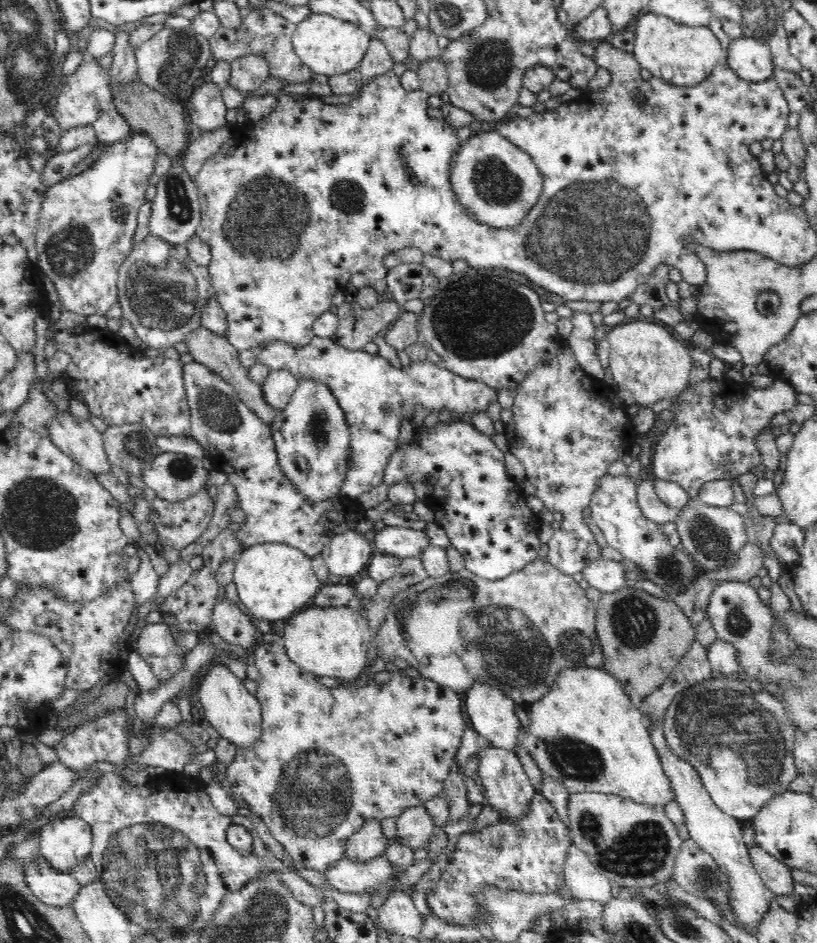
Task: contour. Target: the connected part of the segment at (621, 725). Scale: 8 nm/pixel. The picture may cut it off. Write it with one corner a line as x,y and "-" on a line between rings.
590,667
564,669
555,680
552,690
549,690
542,698
540,698
540,700
537,700
528,706
527,711
530,718
530,731
523,733
520,744
528,750
529,754
535,759
539,768
543,770
543,772
547,772
547,774
553,776
556,780
560,780
569,792
588,790
604,792
606,794
617,794
621,797
630,797
632,801
637,802
640,805
650,807
650,809
664,809
664,806
668,806
668,804
670,804
670,802
674,802
674,800
676,801
672,781
668,778
662,761
660,760
658,751
651,741
645,716
636,706
635,698
631,697
626,692
625,686
606,670
603,671

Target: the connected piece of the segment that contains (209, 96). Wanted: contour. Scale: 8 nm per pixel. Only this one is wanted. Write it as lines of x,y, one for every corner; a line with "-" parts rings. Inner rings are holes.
209,79
194,88
185,107
189,121
198,126
203,133
218,132
229,126
226,121
227,108
221,95
221,87

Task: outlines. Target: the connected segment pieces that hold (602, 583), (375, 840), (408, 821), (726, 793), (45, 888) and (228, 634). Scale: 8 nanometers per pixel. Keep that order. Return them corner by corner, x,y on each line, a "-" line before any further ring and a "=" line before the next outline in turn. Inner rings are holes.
598,556
586,562
580,571
588,586
603,594
621,590
625,586
624,569
620,562
=
379,818
366,820
347,840
346,857
356,861
366,861
385,854
388,839
384,836
=
424,802
416,806
406,806
402,814
396,817
397,836
408,840
414,849
425,847
435,829
433,816
=
715,673
714,676
709,679
698,681
692,686
688,686
683,691
678,692
672,699
672,702
665,710
664,731
669,745
676,754
679,754
684,760
691,762
701,774
704,786
709,792
709,795
714,799
714,802
720,807
726,814
733,816
739,820
753,820
755,816
768,805
775,796
786,792
789,789
790,783
799,775
796,772
796,765
792,760
792,741
793,741
793,727
788,719
780,701
776,699
772,694
768,693
765,689
755,690
747,686
744,681
739,681
735,676
726,677
722,674
=
40,858
40,860
38,860
38,866
30,866
30,870
27,870
25,874
25,879
38,900
41,900
48,906
55,907
71,905
74,899
79,895
80,889
83,887
76,880
73,873
56,871
45,858
=
218,599
213,609
213,622
216,633
227,643
240,645
245,650
255,647
255,628
235,601

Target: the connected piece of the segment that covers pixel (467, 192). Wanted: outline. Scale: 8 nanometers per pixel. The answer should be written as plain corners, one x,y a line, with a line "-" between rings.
496,128
472,134
453,154
452,183
458,198
482,221
494,226
512,226
536,204
542,176
532,157
506,139

